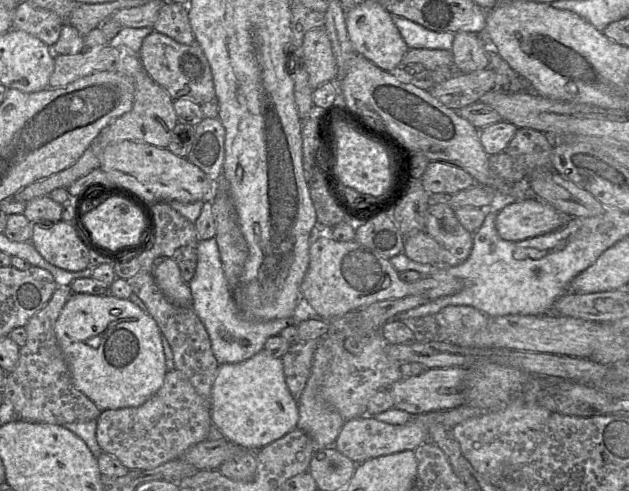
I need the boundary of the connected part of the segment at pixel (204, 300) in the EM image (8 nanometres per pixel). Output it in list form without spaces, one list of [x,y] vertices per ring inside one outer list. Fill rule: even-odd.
[[[215,237],[200,240],[196,245],[197,264],[194,275],[189,283],[192,293],[191,307],[196,315],[203,323],[211,342],[212,352],[219,363],[239,363],[243,362],[263,349],[267,339],[271,336],[279,335],[287,326],[293,324],[292,318],[272,319],[268,321],[257,321],[244,317],[238,310],[236,303],[232,297],[232,292],[228,286],[220,253]]]

